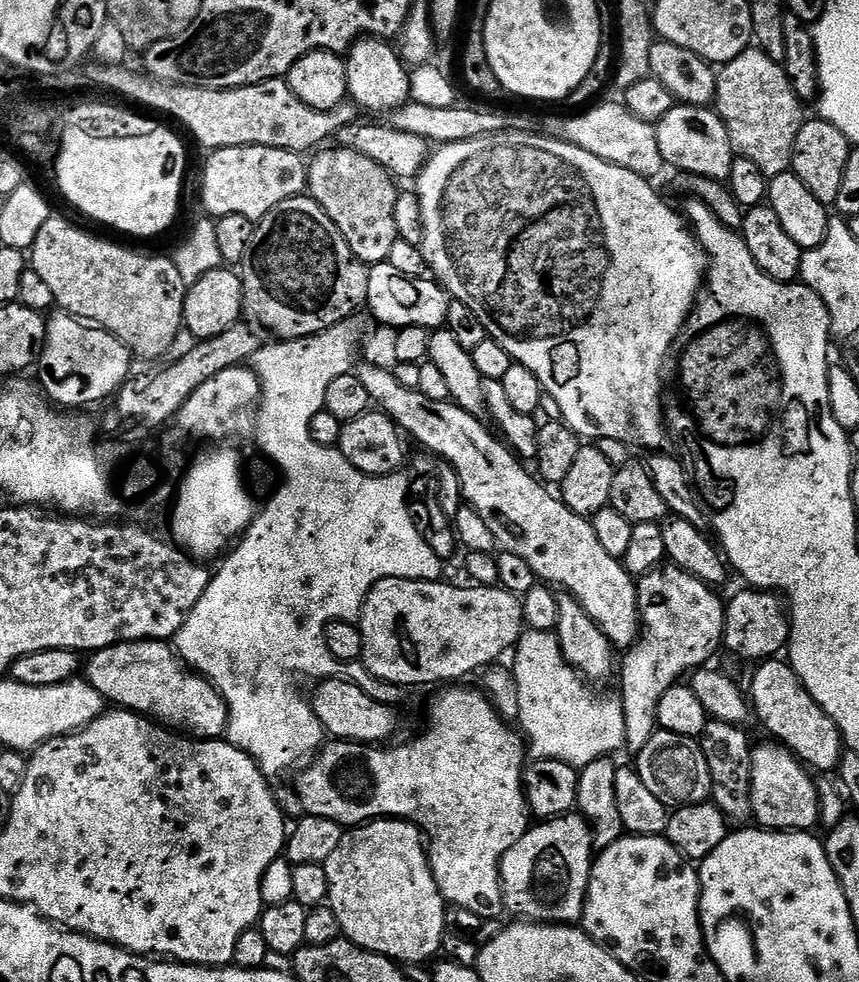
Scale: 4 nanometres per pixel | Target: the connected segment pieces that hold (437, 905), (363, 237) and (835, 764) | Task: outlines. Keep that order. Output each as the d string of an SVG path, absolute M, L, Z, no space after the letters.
M381 818L353 827L341 835L338 848L322 867L328 879L327 907L338 918L341 933L359 948L394 960L401 966L423 965L424 960L431 961L431 956L441 951L446 931L446 901L428 862L422 833L415 824L407 820Z
M328 146L317 151L312 158L307 165L307 195L326 210L330 222L342 230L346 246L350 246L352 253L364 265L385 263L398 239L394 226L397 181L385 168L378 166L374 158L366 158L366 154L358 154L352 148Z
M780 658L765 660L752 676L752 692L750 688L750 708L758 719L764 723L773 741L787 748L797 760L809 769L820 774L839 769L842 755L842 737L838 726L814 702L814 698L806 690L806 686L798 678L791 663Z

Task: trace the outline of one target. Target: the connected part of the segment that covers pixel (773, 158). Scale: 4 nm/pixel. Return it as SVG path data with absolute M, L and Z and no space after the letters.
M749 46L738 58L723 65L716 74L716 98L714 111L724 120L729 131L730 142L736 156L750 158L769 178L789 171L794 154L794 138L798 138L798 130L802 130L806 113L805 105L795 93L791 79L783 63L768 58L760 47Z

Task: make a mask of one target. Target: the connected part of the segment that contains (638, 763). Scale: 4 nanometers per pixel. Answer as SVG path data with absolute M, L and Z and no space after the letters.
M658 730L652 735L650 742L646 742L646 746L635 753L634 760L636 772L642 782L646 782L650 794L654 794L654 798L658 798L658 802L666 806L703 804L712 795L710 770L706 766L699 739Z

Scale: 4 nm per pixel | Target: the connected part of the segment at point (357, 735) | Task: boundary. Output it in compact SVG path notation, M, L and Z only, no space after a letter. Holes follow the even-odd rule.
M346 679L322 680L315 685L316 693L311 693L312 709L318 714L318 722L322 722L325 733L333 741L351 742L380 746L396 732L400 720L396 717L397 709L391 704L383 704L373 700L366 690ZM384 740L384 741L383 741Z

